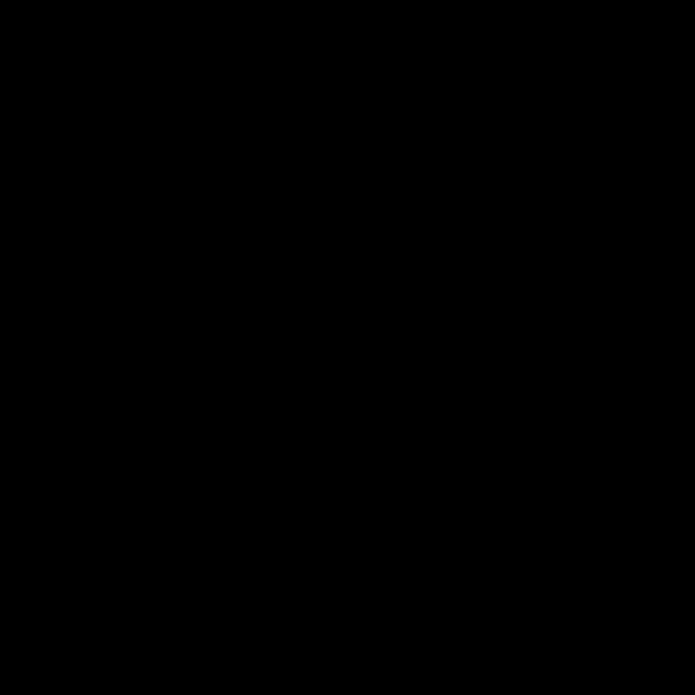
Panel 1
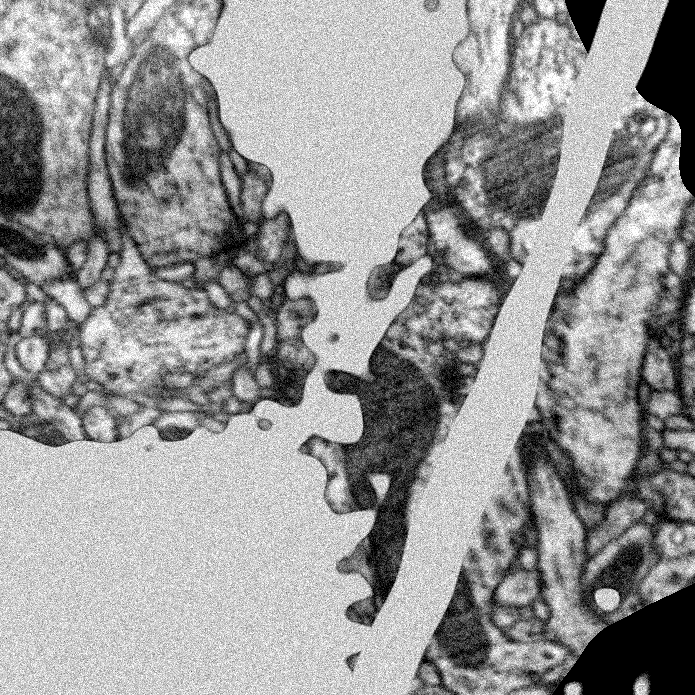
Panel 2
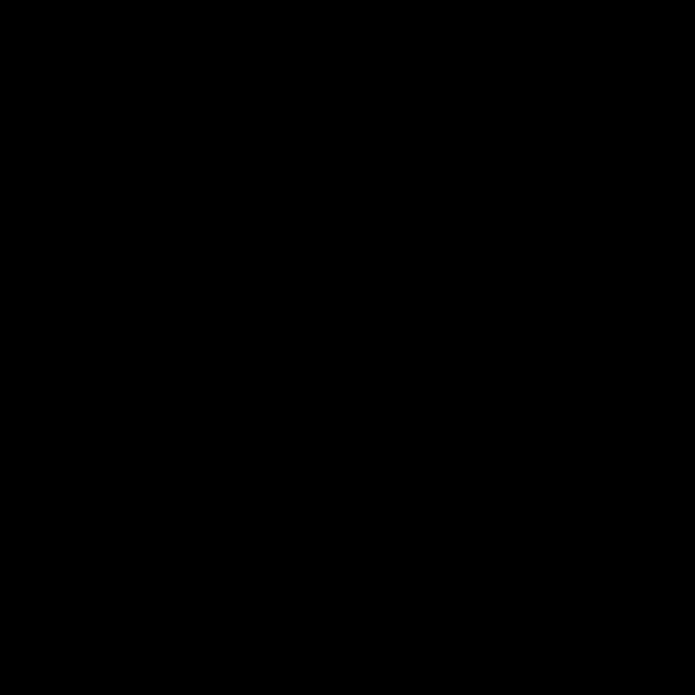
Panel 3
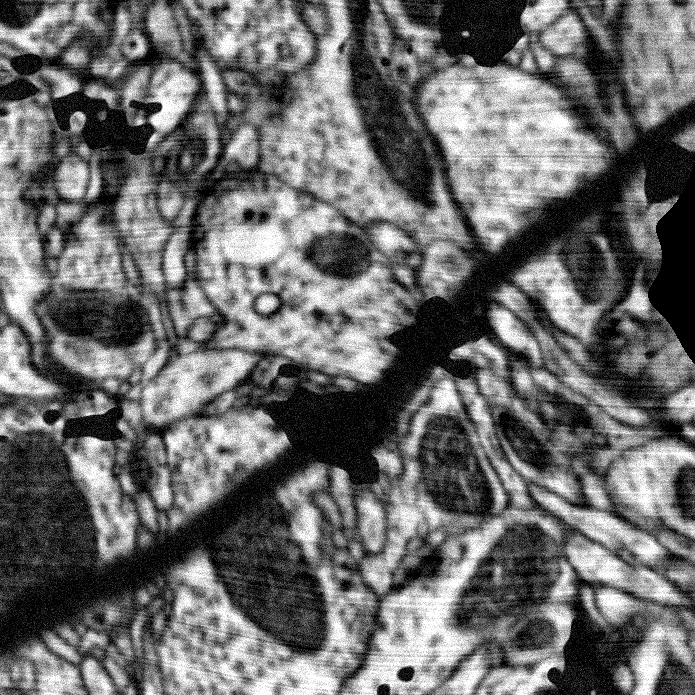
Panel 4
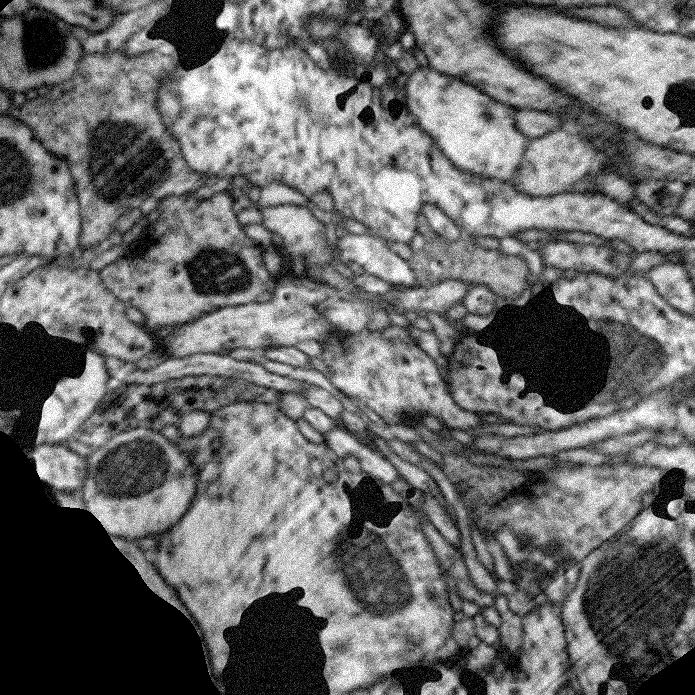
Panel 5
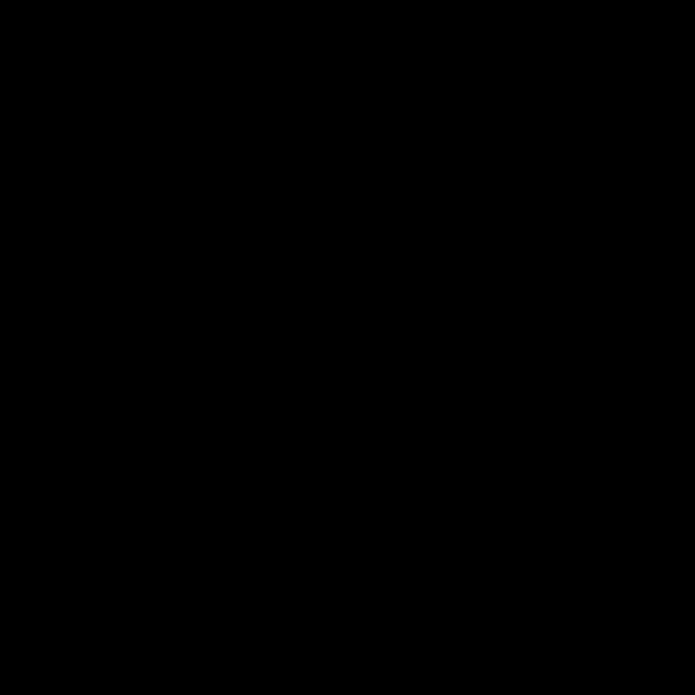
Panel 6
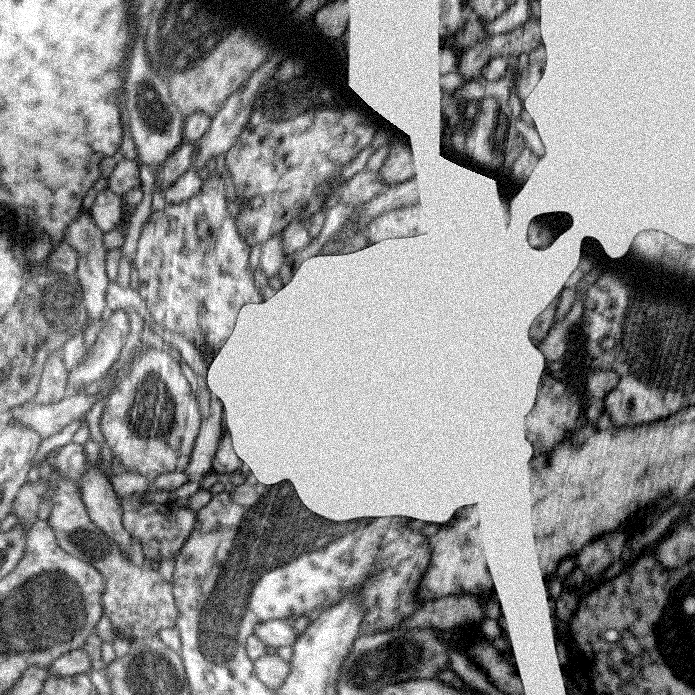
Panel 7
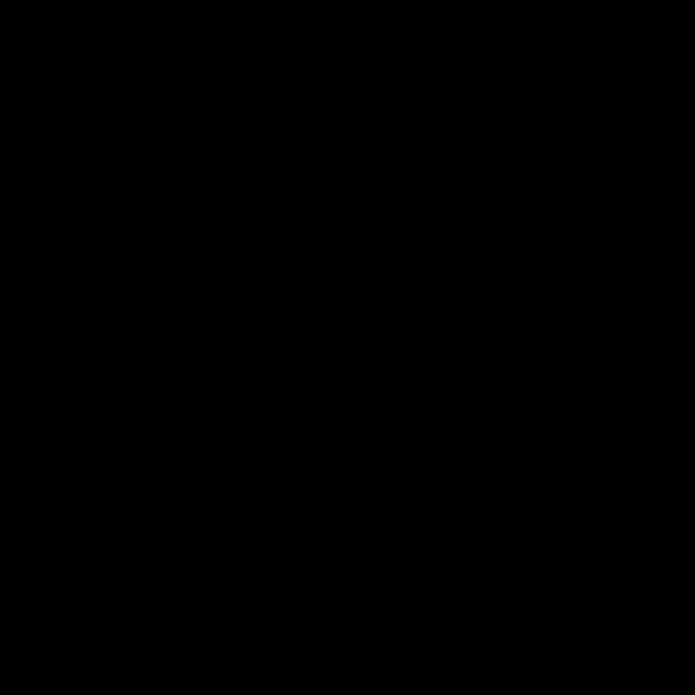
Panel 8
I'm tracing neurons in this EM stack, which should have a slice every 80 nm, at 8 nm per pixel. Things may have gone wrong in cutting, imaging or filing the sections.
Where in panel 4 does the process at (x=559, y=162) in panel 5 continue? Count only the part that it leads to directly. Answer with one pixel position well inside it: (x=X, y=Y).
(x=190, y=382)

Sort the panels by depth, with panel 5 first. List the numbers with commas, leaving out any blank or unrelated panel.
5, 2, 7, 4

